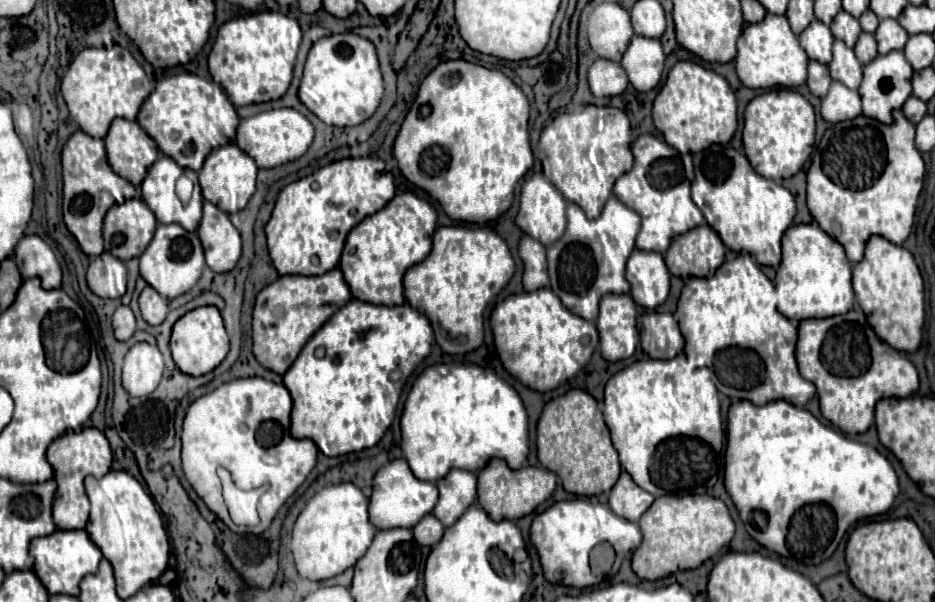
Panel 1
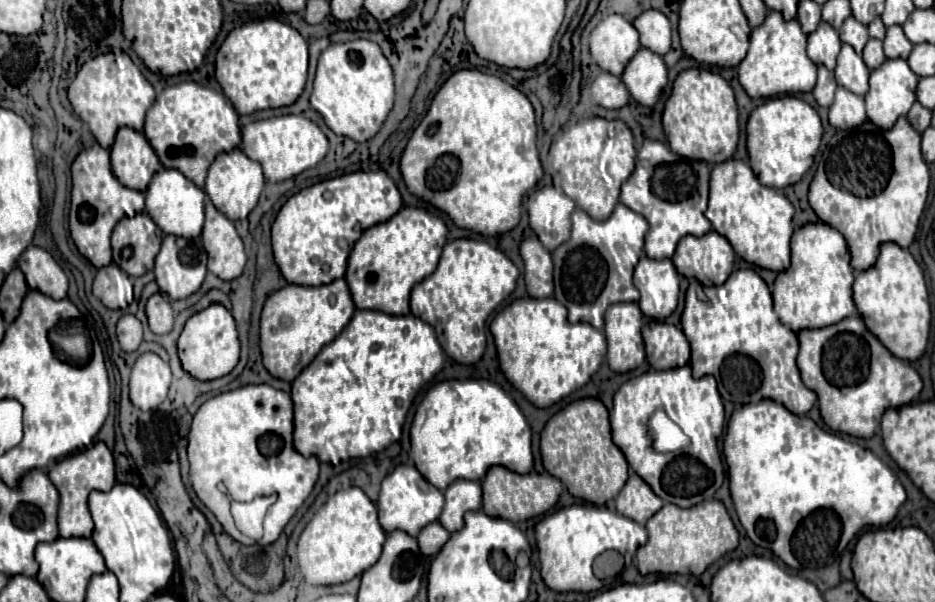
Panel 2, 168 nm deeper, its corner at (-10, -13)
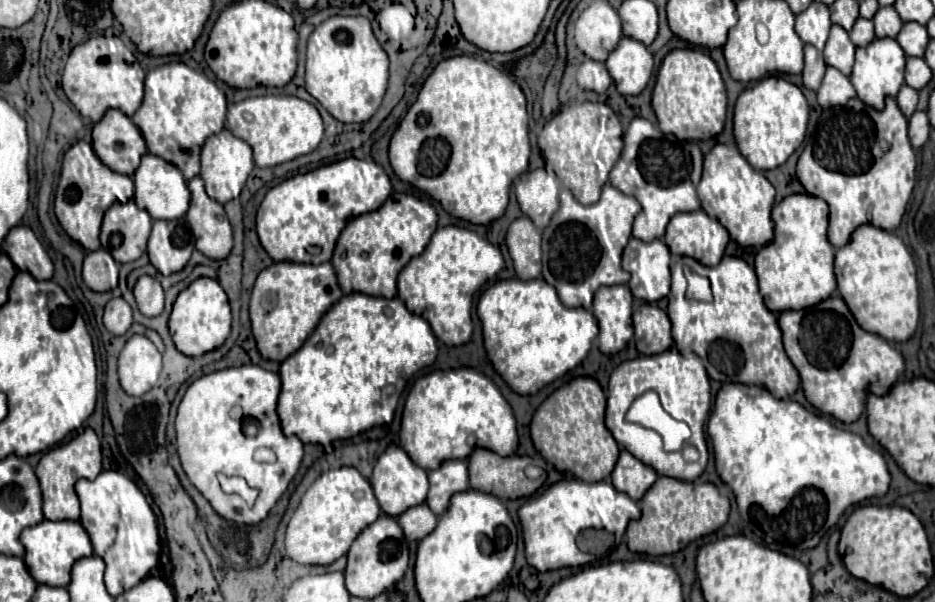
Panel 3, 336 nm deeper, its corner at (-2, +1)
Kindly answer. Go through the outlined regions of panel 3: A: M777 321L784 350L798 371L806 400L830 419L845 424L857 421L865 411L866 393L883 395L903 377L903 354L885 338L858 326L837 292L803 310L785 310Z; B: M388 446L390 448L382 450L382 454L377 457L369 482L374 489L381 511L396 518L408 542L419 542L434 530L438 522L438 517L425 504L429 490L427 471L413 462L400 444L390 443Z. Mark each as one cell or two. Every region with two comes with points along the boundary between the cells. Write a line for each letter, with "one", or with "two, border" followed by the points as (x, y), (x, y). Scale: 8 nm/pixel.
A: one
B: two, border (424, 503), (408, 507), (396, 518)

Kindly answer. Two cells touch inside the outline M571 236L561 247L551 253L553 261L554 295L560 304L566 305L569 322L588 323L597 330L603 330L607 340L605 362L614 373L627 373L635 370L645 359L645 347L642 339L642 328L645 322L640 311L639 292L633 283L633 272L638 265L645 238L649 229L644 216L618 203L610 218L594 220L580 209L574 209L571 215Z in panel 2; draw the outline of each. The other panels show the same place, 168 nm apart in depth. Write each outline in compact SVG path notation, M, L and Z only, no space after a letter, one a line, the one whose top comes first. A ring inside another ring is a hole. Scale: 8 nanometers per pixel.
M618 203L610 218L594 220L580 209L571 215L571 236L551 253L553 261L554 295L566 305L569 322L588 323L597 330L605 324L606 309L621 302L638 303L639 292L633 283L633 272L638 265L649 229L644 216Z
M611 304L604 316L603 331L607 340L605 362L614 373L635 370L645 359L642 328L645 322L639 304Z

